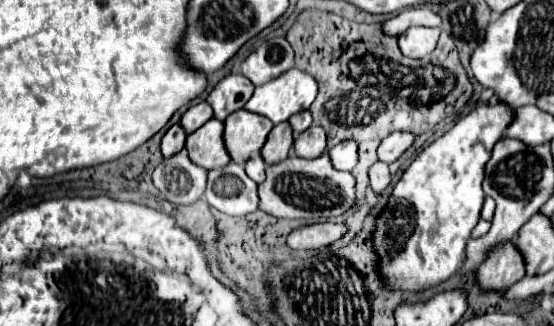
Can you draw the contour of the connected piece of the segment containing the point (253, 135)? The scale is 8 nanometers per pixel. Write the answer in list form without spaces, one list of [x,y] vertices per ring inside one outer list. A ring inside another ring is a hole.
[[[247,109],[235,111],[225,119],[225,147],[233,161],[245,163],[255,151],[261,151],[273,123],[263,115],[253,115]]]

